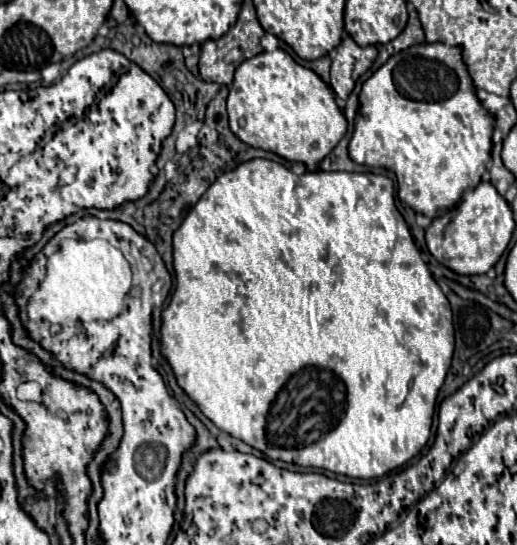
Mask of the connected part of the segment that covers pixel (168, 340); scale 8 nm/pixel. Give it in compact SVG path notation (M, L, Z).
M269 159L245 161L237 165L237 169L223 173L189 209L187 217L173 233L173 267L177 285L169 307L161 315L161 353L169 361L177 385L197 403L201 413L211 419L215 427L245 441L271 459L297 463L301 467L329 469L351 479L381 477L419 455L425 447L431 433L437 393L454 353L454 323L447 297L431 277L405 219L395 207L393 181L389 177L346 171L295 175Z

